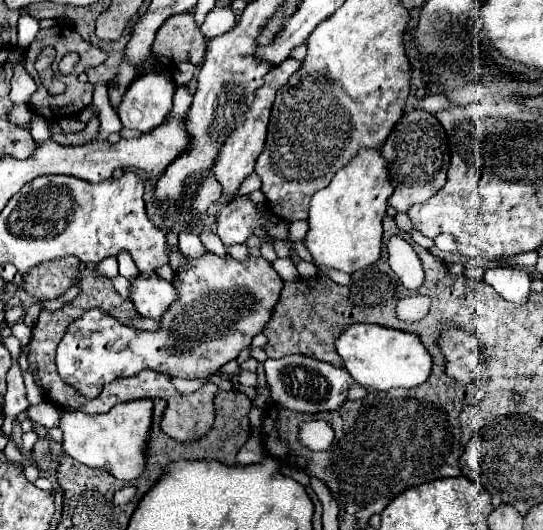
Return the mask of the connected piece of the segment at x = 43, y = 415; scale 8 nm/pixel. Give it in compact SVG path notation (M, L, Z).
M48 401L29 406L27 415L31 421L43 426L47 430L58 427L61 419L60 410Z

